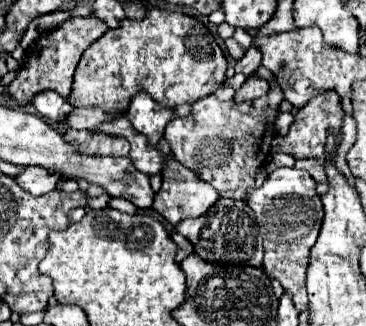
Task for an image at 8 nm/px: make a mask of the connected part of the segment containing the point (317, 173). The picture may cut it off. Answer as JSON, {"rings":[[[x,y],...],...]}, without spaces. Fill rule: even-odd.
{"rings":[[[297,160],[297,168],[299,170],[307,170],[317,182],[327,182],[327,174],[325,174],[325,168],[321,166],[323,162],[321,160]]]}

